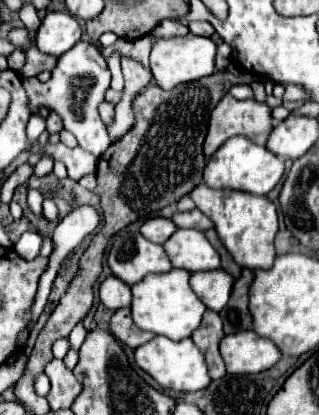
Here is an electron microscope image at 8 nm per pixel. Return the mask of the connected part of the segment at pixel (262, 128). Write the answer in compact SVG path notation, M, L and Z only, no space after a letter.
M226 93L210 113L204 155L210 157L226 139L236 135L244 135L254 143L266 145L272 127L274 121L266 103L258 103L256 99L238 101Z

